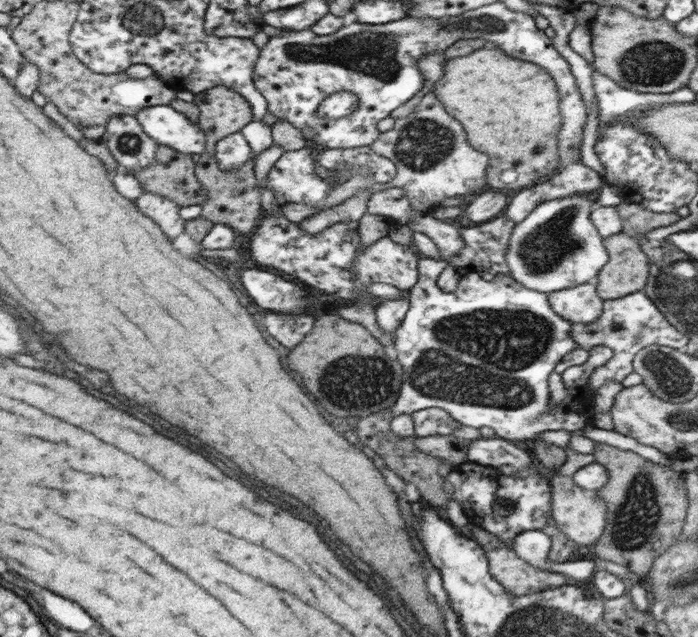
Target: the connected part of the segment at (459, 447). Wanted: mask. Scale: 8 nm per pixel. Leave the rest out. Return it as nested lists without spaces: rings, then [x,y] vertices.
[[[453,434],[415,437],[414,444],[418,450],[449,461],[458,466],[467,461],[468,447],[471,440],[458,438]]]

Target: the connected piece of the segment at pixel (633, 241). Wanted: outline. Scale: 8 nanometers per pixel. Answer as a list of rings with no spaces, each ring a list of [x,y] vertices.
[[[620,232],[603,239],[603,242],[608,253],[608,260],[596,277],[595,285],[598,296],[603,301],[607,301],[625,297],[628,294],[638,292],[640,288],[644,288],[649,277],[649,258],[642,251],[638,239]]]

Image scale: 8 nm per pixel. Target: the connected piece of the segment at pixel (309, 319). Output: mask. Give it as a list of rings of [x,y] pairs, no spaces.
[[[268,312],[264,316],[264,326],[270,336],[274,336],[280,344],[292,348],[302,342],[302,338],[314,326],[316,314],[276,314]]]

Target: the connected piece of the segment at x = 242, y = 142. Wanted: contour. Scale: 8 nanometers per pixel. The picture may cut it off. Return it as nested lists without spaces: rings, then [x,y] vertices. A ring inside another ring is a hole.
[[[236,132],[218,140],[215,157],[220,170],[236,172],[240,166],[244,166],[244,162],[254,159],[254,153],[250,143],[244,139],[244,135]]]

